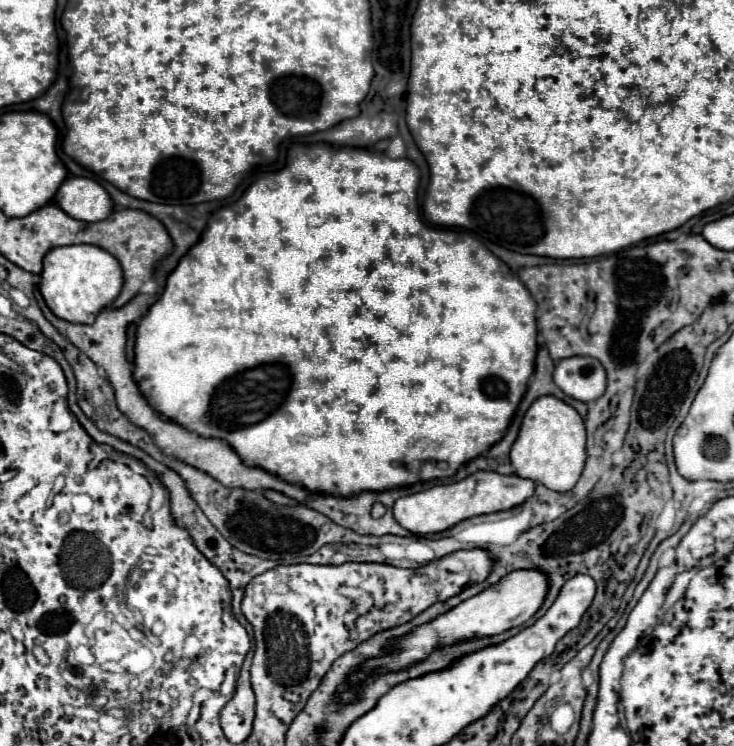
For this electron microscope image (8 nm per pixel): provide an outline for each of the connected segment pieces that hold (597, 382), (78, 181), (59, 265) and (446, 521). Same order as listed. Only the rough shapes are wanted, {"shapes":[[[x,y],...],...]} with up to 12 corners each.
{"shapes":[[[568,357],[554,383],[590,403],[606,389],[606,371],[594,357]],[[68,177],[54,203],[78,221],[102,221],[114,207],[88,177]],[[54,247],[38,289],[56,317],[90,325],[118,297],[118,259]],[[478,471],[400,497],[394,519],[416,535],[522,505],[534,481]]]}

